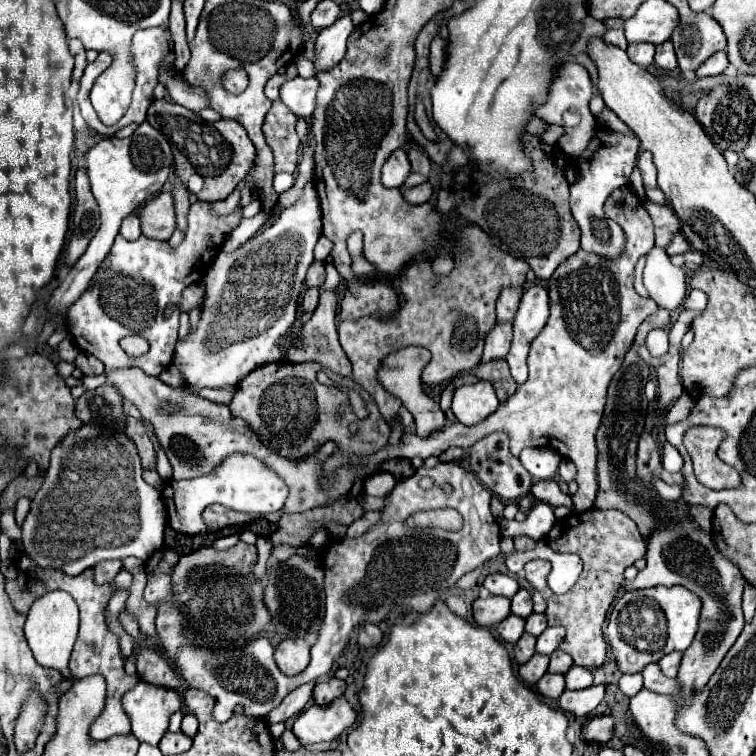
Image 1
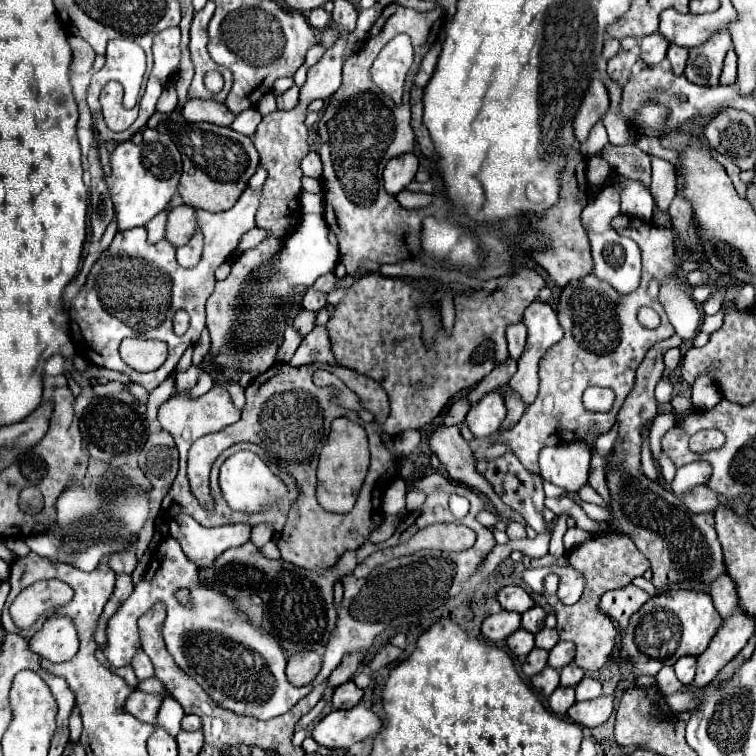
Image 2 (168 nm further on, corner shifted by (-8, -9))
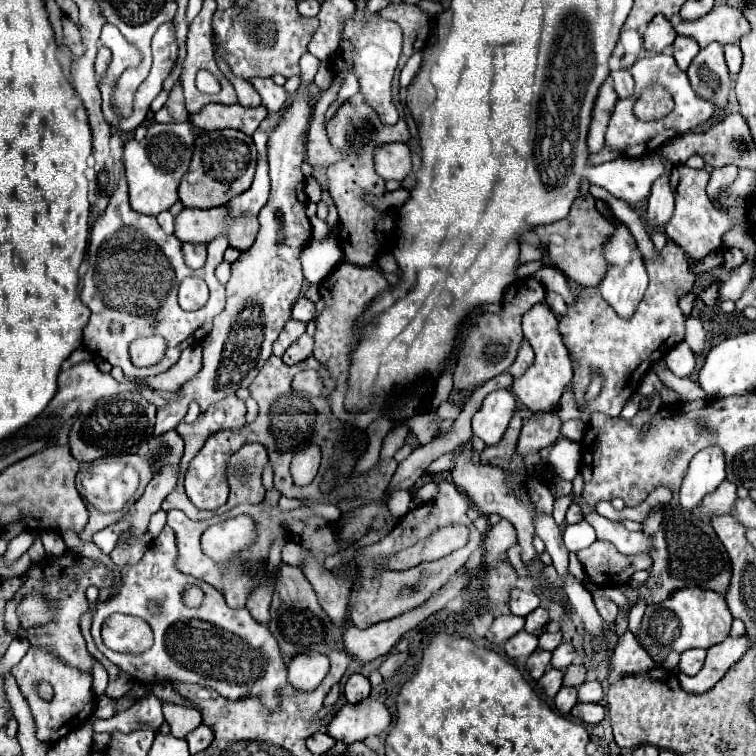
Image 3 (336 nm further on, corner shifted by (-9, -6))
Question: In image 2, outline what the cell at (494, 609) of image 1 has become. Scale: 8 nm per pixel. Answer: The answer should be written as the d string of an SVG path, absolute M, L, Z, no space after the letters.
M501 610L499 614L493 614L483 620L481 634L487 640L499 642L499 640L505 640L509 634L513 634L515 630L519 630L519 626L521 626L521 616L517 612Z

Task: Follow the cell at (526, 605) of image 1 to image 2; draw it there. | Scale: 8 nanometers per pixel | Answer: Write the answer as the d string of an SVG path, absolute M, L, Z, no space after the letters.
M533 606L531 610L527 610L527 612L521 614L521 618L523 618L521 628L527 630L527 632L531 632L531 634L537 634L545 626L545 616L547 614L545 614L545 610L541 606Z

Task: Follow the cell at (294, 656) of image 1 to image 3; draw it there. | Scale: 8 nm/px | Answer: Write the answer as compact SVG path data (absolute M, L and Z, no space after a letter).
M320 653L296 655L288 663L288 683L300 691L312 691L322 683L324 675L328 673L328 667L330 663L326 655Z

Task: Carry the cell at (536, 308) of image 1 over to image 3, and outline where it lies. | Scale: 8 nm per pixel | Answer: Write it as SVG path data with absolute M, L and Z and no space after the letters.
M536 303L524 317L522 317L524 337L530 341L536 357L534 363L522 377L516 377L512 383L512 393L530 409L530 411L550 411L558 405L558 399L572 379L572 361L568 357L568 349L562 343L562 335L558 331L558 319L546 303Z

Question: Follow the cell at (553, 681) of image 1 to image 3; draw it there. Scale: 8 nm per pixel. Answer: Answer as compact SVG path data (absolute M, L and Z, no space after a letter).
M560 687L556 699L554 699L554 705L560 713L568 715L570 709L578 703L578 697L576 697L576 687Z

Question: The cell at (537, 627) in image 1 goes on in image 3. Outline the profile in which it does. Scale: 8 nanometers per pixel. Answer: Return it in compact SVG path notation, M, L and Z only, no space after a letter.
M544 631L538 639L540 639L540 647L542 649L554 651L560 645L560 641L562 641L562 633L548 633L548 631Z

